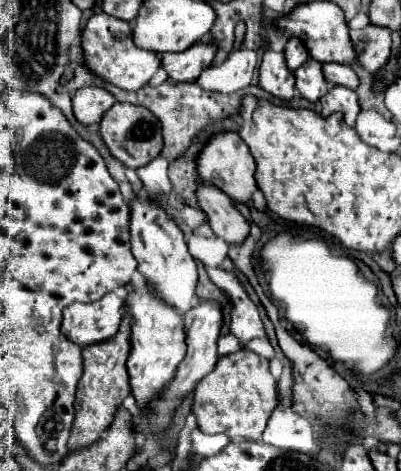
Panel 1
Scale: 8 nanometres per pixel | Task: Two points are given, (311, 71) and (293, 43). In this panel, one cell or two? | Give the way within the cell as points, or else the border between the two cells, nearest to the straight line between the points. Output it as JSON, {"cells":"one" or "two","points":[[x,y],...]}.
{"cells":"two","points":[[294,72],[298,70],[298,68],[300,68],[302,64],[305,64],[309,59]]}

